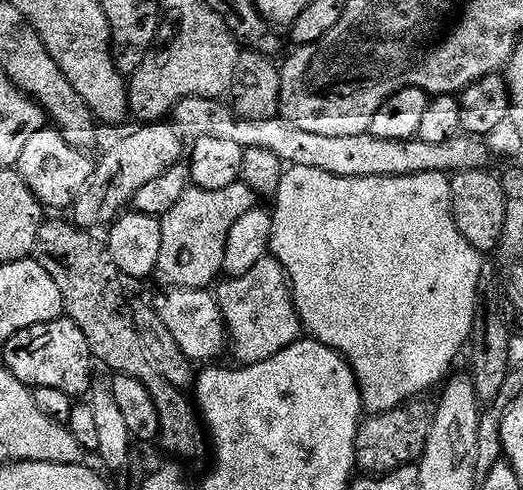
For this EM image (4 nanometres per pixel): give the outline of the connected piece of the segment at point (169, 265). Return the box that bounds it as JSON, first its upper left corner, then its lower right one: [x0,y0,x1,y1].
[155,182,257,290]

